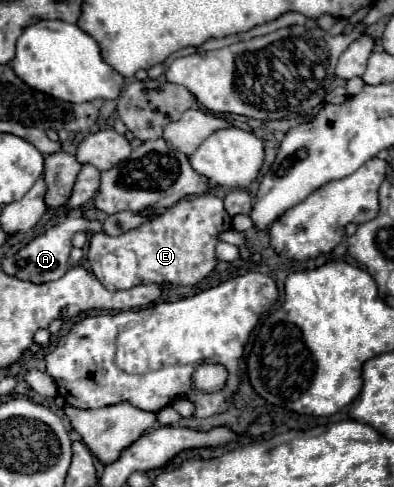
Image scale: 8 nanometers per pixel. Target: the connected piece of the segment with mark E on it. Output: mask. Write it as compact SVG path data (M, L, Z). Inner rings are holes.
M215 194L195 196L195 198L183 198L175 206L167 208L161 216L157 216L151 222L141 224L135 230L129 230L121 236L107 236L105 232L93 234L89 242L89 270L97 276L97 280L107 290L129 290L137 284L175 284L175 286L191 286L201 282L217 264L215 260L215 246L217 246L217 234L221 230L231 228L231 218L227 216L223 208L223 200Z

